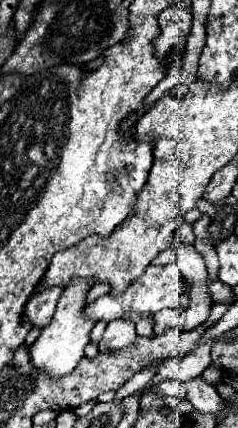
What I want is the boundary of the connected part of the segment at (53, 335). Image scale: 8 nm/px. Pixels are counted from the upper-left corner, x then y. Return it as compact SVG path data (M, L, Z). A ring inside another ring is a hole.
M76 279L68 289L64 289L62 297L58 299L52 323L40 331L40 337L30 347L32 367L38 367L52 379L70 375L76 369L76 365L80 363L80 359L84 357L84 347L90 343L90 331L94 327L94 321L90 321L82 315L86 293L90 287L92 287L90 279Z

